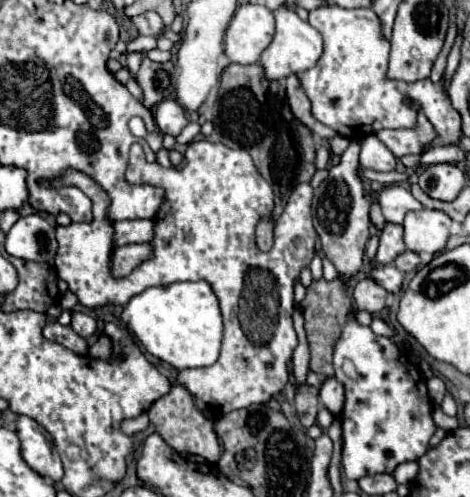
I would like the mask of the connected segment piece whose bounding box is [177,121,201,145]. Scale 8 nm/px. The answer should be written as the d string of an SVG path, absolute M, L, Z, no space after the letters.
M189 123L183 131L181 131L181 135L177 137L177 143L181 143L181 145L187 145L187 143L191 143L193 139L195 139L195 135L199 135L199 123Z

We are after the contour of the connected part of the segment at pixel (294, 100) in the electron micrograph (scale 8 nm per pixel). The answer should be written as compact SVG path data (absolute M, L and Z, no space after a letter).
M289 75L289 77L287 77L287 99L289 99L289 105L291 105L291 109L293 109L293 115L295 115L301 123L305 123L315 135L319 135L321 139L331 139L331 137L335 135L333 129L329 129L327 125L319 123L319 121L313 117L313 113L311 113L311 101L309 101L309 97L305 95L305 91L303 91L297 75Z

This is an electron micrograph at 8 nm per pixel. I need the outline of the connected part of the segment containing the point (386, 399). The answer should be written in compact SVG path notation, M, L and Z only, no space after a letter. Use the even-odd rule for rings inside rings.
M353 315L345 325L341 339L333 353L335 379L345 387L343 407L343 471L349 479L361 479L365 475L393 473L403 461L417 461L427 449L435 433L431 417L433 403L429 399L425 379L391 339L375 335L371 327L357 325ZM349 359L355 365L357 379L353 381L343 371L343 363Z

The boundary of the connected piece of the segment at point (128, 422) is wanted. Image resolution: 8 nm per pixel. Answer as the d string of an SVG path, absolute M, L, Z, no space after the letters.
M141 413L139 417L133 417L133 419L123 419L123 421L121 421L121 429L123 429L127 435L133 435L133 433L139 433L139 431L147 429L147 425L149 425L147 413Z

